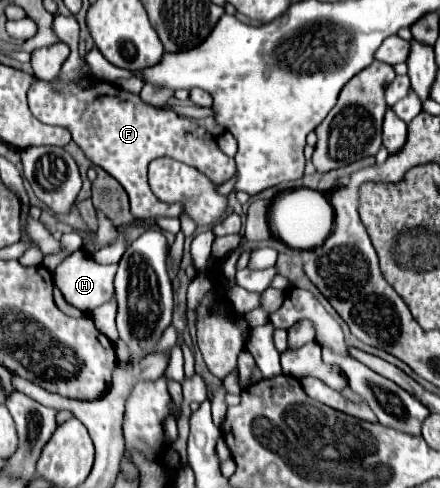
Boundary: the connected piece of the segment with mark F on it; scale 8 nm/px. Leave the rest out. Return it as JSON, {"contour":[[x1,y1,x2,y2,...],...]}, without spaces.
{"contour":[[55,16,53,30,61,42,69,44,71,54,63,64,59,82,37,80,29,90,29,110,37,120,51,126,63,126,73,132,73,142,85,156,111,174,131,200,131,214,135,220,155,220,161,216,179,216,181,206,161,204,147,184,147,166,151,160,167,156,207,174,215,184,227,182,235,174,235,160,225,156,215,138,195,122,177,116,171,110,157,110,145,104,139,96,129,94,107,82,93,82,87,86,75,84,81,72,81,56,77,52,79,24,73,16]]}

